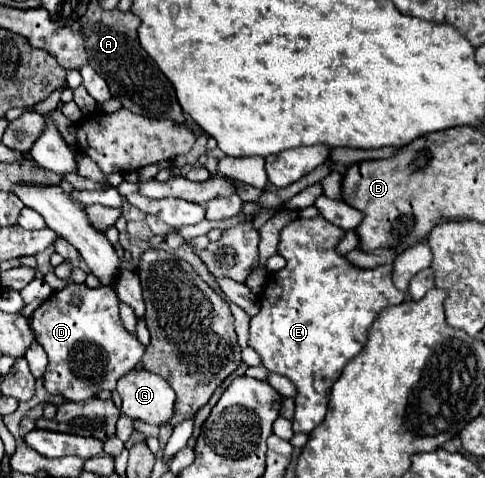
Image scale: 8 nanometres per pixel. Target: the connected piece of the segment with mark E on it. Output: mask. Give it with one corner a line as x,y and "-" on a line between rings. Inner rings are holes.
297,218
281,230
277,254
287,260
287,266
273,274
265,286
265,292
259,296
261,310
251,318
251,338
249,346
261,356
263,366
277,374
287,376
295,382
295,416
293,430
309,434
315,426
319,426
327,414
327,398
331,386
339,380
337,376
343,372
347,362
351,362
365,346
371,324
379,318
379,312
387,306
401,304
405,300
405,292
397,290
391,280
393,266
377,266
373,270
361,270
351,266
343,256
335,252
335,246
343,230
327,222
325,218

